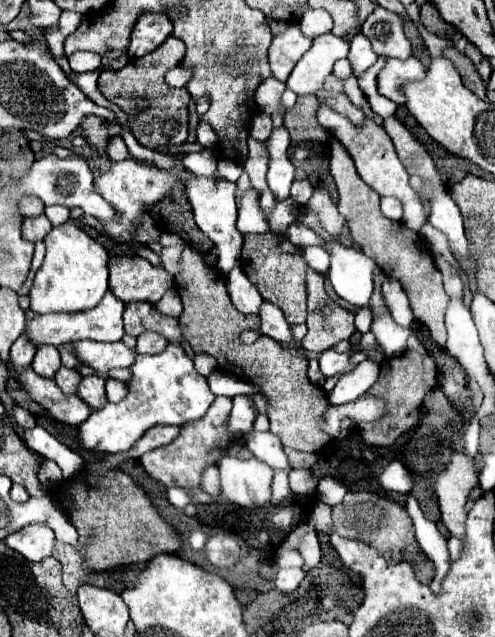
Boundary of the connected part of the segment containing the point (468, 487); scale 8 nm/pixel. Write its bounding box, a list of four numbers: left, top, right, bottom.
[436,452,478,540]

